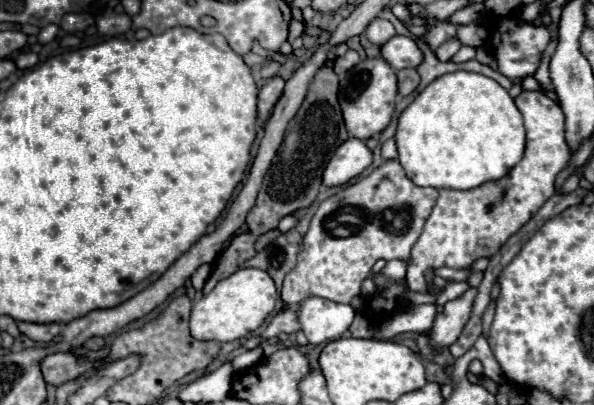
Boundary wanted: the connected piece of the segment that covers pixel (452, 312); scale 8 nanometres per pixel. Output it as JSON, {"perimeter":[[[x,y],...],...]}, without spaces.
{"perimeter":[[[468,288],[456,300],[444,304],[442,314],[438,314],[432,324],[432,336],[430,336],[432,346],[446,348],[460,336],[472,314],[474,298],[476,298],[476,288]]]}

